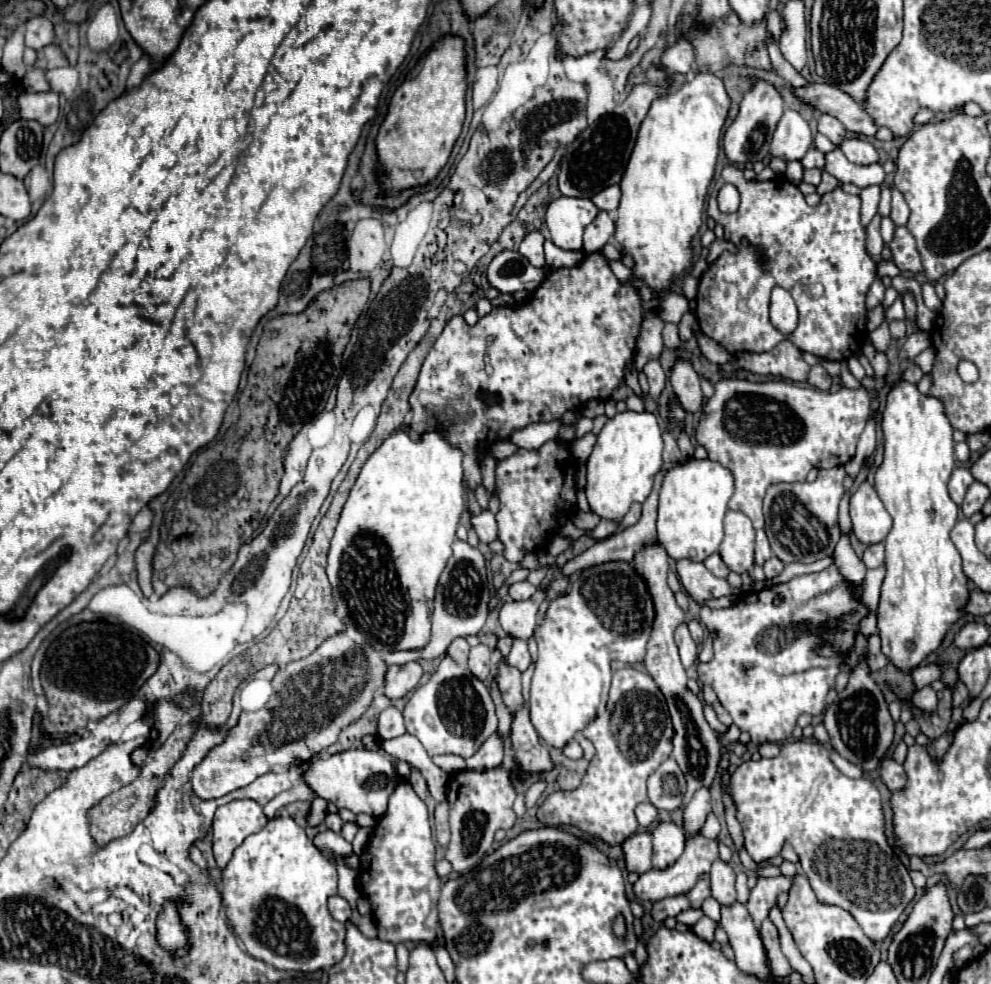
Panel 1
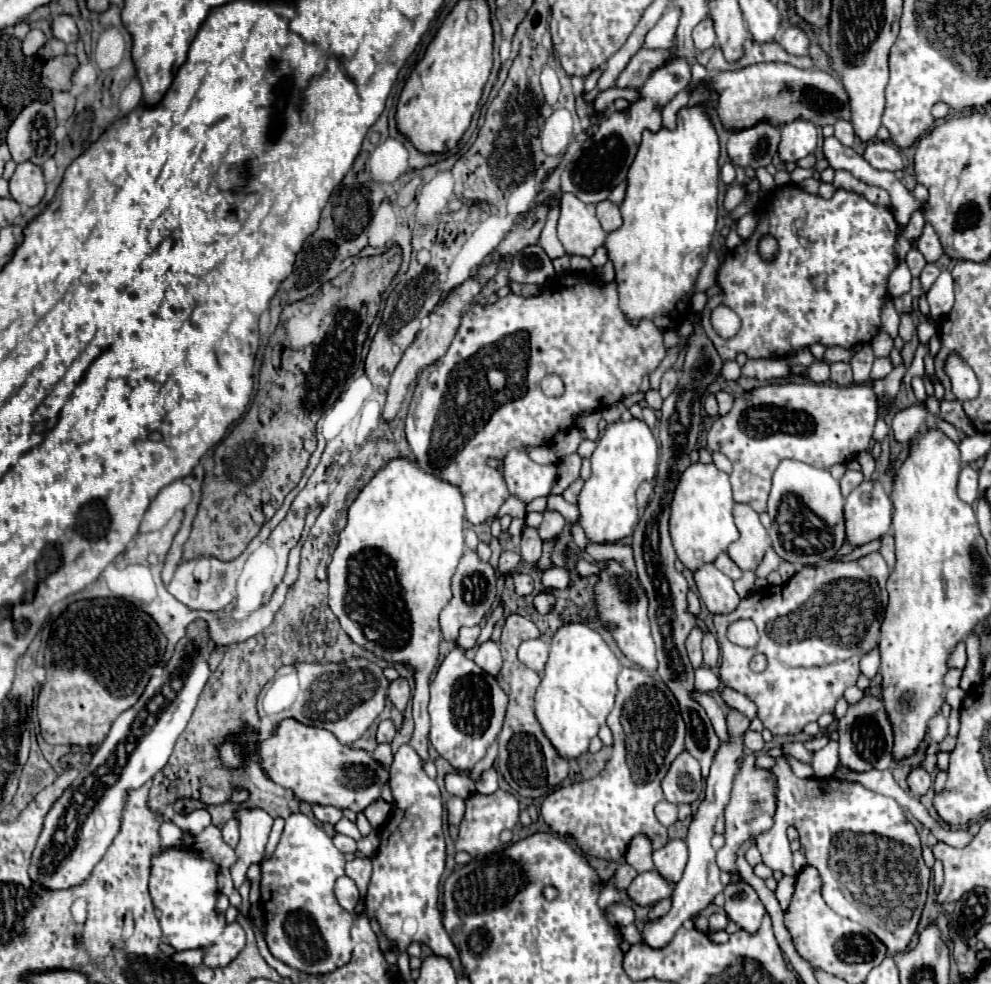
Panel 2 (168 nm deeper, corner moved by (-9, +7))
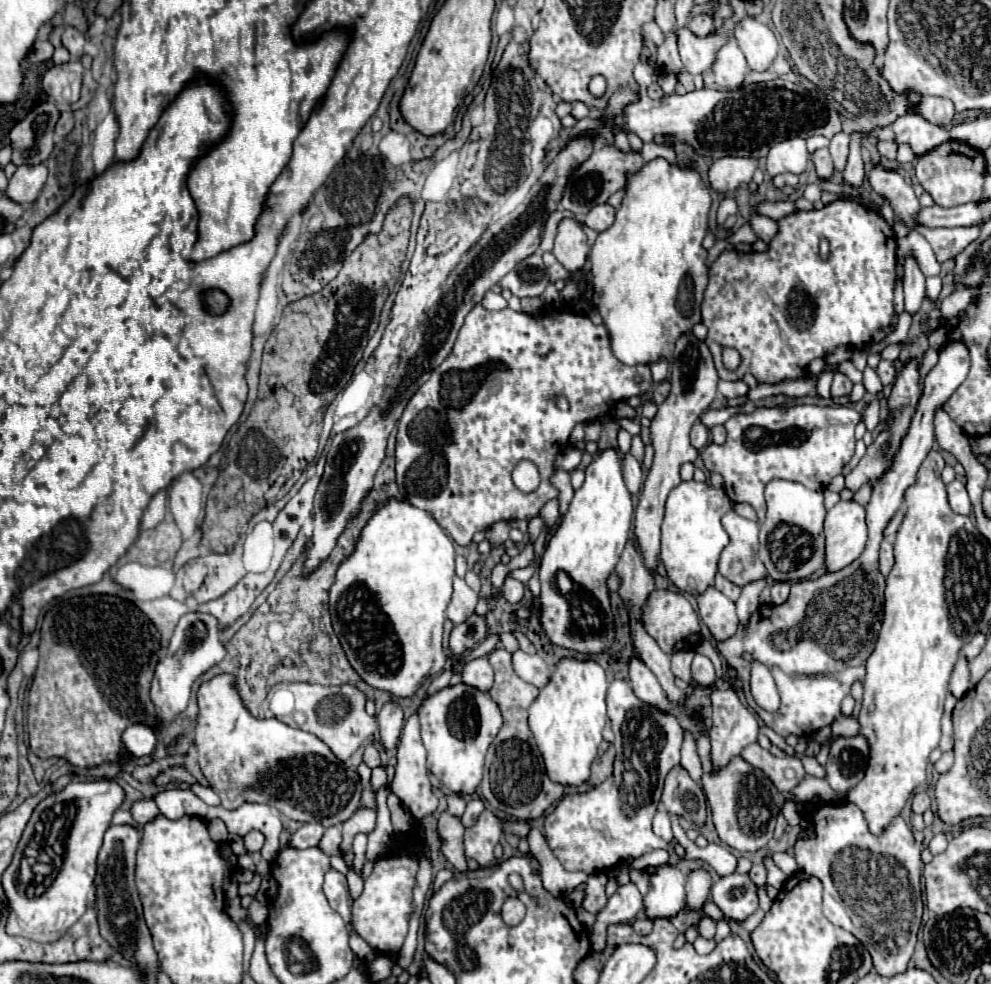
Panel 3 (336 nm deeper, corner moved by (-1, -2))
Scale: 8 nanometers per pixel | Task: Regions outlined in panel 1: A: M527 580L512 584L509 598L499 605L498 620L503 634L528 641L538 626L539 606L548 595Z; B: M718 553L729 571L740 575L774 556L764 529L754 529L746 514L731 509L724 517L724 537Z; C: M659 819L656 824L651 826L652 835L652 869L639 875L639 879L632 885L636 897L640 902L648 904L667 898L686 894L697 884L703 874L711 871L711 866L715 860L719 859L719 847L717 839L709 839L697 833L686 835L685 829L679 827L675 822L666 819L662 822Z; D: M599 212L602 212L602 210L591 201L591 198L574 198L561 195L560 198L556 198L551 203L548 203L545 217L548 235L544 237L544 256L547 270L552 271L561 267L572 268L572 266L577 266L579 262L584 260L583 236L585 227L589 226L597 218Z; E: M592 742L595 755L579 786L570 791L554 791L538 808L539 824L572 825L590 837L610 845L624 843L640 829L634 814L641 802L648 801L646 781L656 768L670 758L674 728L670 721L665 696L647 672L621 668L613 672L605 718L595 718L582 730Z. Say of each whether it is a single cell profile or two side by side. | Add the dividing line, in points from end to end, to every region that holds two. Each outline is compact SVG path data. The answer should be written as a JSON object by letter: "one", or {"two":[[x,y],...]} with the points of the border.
{"A":{"two":[[538,589],[524,600],[509,598]]},"B":{"two":[[756,529],[753,549],[753,561],[755,563]]},"C":{"two":[[687,836],[683,850],[677,859],[662,868],[652,868]]},"D":{"two":[[548,234],[550,239],[562,249],[582,249]]},"E":"one"}

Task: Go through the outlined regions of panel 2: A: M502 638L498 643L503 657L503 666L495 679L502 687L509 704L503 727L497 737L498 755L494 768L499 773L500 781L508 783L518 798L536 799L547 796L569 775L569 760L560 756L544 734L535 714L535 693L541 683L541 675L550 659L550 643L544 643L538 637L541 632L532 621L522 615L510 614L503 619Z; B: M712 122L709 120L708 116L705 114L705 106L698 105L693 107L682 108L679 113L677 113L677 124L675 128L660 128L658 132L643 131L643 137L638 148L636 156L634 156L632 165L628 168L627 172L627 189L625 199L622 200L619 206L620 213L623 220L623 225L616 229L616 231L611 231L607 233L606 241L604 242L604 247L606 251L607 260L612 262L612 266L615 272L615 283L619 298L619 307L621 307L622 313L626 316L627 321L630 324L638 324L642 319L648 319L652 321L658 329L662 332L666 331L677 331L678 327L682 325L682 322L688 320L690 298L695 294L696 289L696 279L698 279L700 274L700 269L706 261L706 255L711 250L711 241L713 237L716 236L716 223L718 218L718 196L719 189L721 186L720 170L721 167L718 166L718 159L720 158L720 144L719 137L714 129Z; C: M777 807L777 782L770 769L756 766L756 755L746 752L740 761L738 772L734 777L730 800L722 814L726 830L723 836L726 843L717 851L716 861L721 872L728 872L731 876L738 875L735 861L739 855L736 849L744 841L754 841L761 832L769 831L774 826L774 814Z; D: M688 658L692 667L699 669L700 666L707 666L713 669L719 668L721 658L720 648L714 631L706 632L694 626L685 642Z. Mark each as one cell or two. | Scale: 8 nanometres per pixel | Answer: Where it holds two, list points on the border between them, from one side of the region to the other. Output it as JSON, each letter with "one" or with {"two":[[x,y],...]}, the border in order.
{"A":{"two":[[529,639],[525,639],[519,645],[516,656],[540,675]]},"B":"one","C":"one","D":{"two":[[703,634],[700,643],[703,665]]}}

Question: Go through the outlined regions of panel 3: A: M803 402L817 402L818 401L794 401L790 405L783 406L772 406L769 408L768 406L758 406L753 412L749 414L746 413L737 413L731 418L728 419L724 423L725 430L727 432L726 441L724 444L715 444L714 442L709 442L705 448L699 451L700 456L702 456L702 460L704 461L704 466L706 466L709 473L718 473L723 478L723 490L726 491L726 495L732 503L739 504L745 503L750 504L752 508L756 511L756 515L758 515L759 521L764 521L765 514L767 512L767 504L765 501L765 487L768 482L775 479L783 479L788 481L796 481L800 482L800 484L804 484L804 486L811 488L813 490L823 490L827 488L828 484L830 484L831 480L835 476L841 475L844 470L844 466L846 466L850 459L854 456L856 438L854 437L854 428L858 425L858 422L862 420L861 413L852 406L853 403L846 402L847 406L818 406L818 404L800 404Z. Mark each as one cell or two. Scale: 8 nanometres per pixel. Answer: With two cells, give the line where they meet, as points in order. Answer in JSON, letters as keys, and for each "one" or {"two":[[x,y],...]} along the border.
{"A":"one"}

